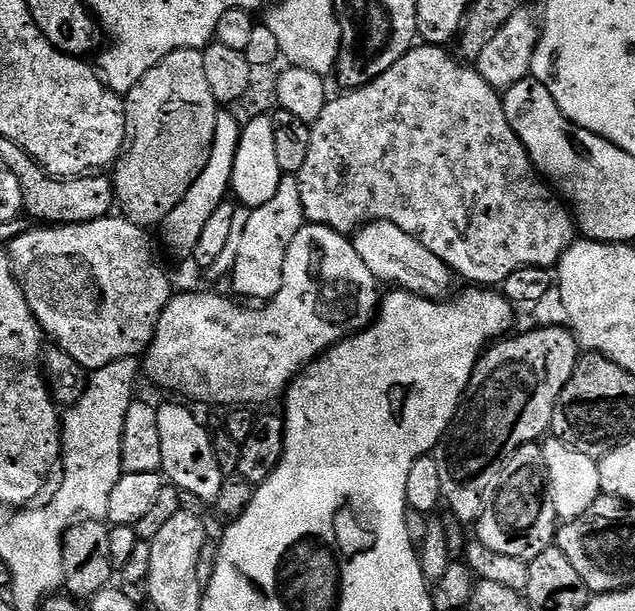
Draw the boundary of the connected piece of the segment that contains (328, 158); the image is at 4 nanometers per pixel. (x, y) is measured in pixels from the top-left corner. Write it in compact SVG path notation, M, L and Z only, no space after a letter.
M418 44L410 49L407 55L403 55L399 63L383 71L383 75L379 75L371 83L342 92L342 97L337 97L334 101L333 98L326 100L319 119L312 122L307 159L304 160L302 169L295 174L297 186L306 222L326 225L340 233L352 235L370 221L390 221L397 227L403 227L407 235L419 239L419 243L423 243L427 251L439 255L439 259L443 259L443 263L448 269L452 269L458 278L466 277L469 280L466 282L479 287L497 287L505 282L511 271L519 267L538 265L540 269L549 269L556 266L575 240L575 217L567 208L566 202L542 180L538 170L534 169L533 161L527 155L519 135L515 135L511 123L507 123L502 94L493 89L491 83L487 83L487 79L483 79L483 75L478 73L472 64L456 56L453 58L449 51L440 45Z

